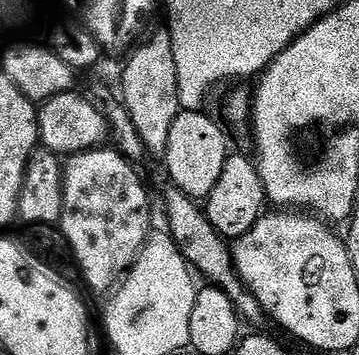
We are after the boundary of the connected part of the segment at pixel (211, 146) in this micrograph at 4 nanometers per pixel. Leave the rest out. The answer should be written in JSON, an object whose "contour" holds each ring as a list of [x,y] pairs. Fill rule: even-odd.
{"contour":[[[181,111],[170,127],[169,145],[162,158],[168,164],[168,177],[173,186],[193,199],[207,199],[222,175],[222,167],[230,155],[228,141],[220,130],[221,122],[207,117],[204,111]]]}

